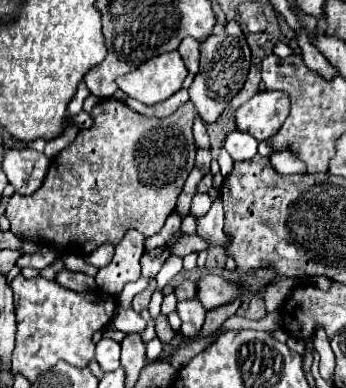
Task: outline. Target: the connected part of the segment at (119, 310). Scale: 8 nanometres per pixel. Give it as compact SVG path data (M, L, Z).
M117 306L115 315L113 318L114 326L125 334L141 334L146 329L146 321L132 308L124 309L121 306Z

